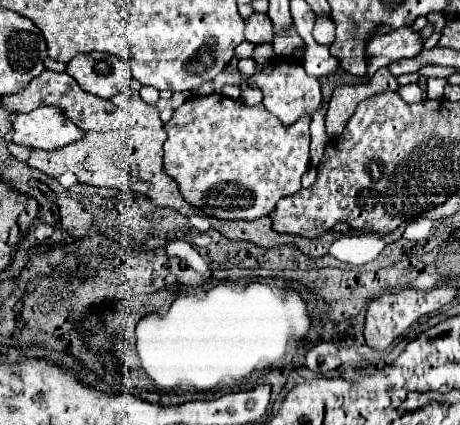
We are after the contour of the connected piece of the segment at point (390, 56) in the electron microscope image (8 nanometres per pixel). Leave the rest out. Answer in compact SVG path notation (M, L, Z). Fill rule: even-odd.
M398 28L386 36L374 36L366 44L364 52L368 62L367 75L373 77L378 68L388 66L390 62L396 62L400 58L414 58L420 52L422 44L424 42L410 28Z

